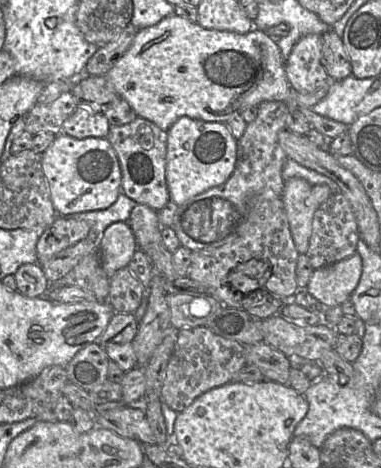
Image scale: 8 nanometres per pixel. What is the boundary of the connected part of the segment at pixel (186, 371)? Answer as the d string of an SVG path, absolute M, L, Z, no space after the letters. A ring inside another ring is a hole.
M204 326L181 329L167 365L161 401L180 413L203 393L231 382L245 365L246 345L219 336Z

